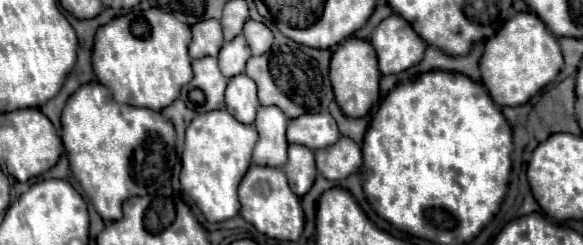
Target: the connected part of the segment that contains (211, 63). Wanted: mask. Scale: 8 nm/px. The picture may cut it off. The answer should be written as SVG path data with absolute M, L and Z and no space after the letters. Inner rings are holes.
M212 56L192 60L192 70L194 78L180 92L180 98L186 102L186 106L194 112L210 112L216 108L224 108L224 88L228 84L228 78L224 78L218 70L218 60ZM192 90L200 90L204 94L202 104L190 98Z

